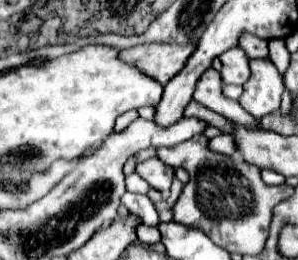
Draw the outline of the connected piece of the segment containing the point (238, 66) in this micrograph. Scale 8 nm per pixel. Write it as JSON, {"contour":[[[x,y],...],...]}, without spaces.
{"contour":[[[233,47],[221,55],[223,69],[220,74],[226,84],[242,86],[249,79],[249,57],[239,47]]]}

